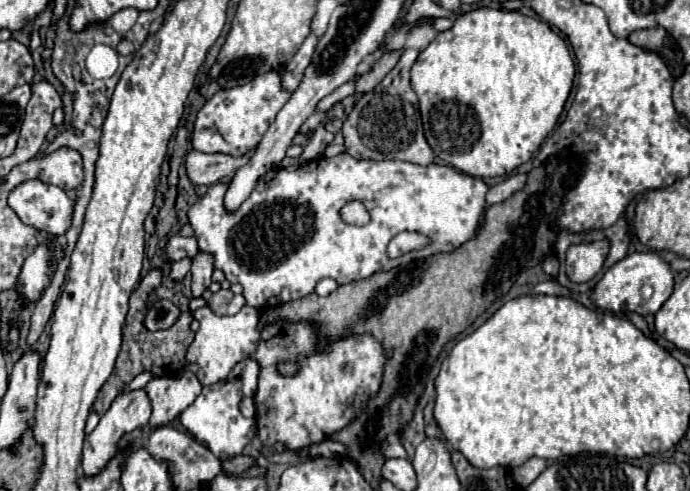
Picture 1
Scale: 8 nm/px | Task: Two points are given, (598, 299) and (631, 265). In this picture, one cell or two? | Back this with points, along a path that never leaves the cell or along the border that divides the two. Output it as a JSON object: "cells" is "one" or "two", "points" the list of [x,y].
{"cells":"one","points":[[600,288],[614,283],[619,273]]}

